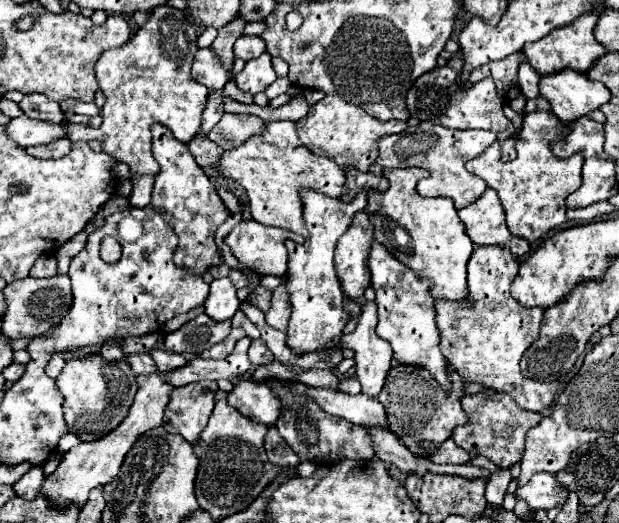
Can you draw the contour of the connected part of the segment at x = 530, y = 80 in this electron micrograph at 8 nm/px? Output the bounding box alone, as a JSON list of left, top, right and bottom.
[518,58,540,98]

